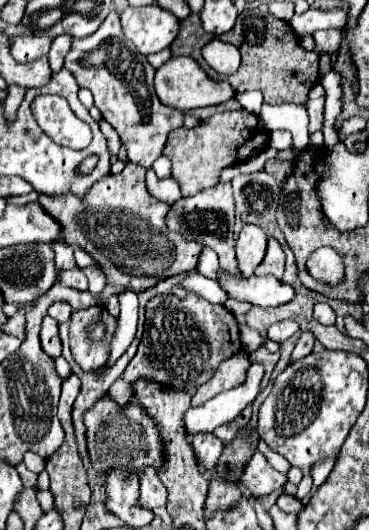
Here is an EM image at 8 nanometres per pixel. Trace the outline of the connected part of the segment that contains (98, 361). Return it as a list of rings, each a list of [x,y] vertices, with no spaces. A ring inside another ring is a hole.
[[[88,307],[82,311],[72,311],[72,319],[70,319],[70,349],[72,355],[76,359],[76,363],[84,369],[84,371],[98,371],[102,367],[106,367],[106,359],[110,357],[110,339],[114,337],[114,329],[116,329],[116,317],[112,317],[106,307]],[[92,321],[104,321],[108,327],[108,335],[104,339],[104,343],[88,343],[84,327]]]

